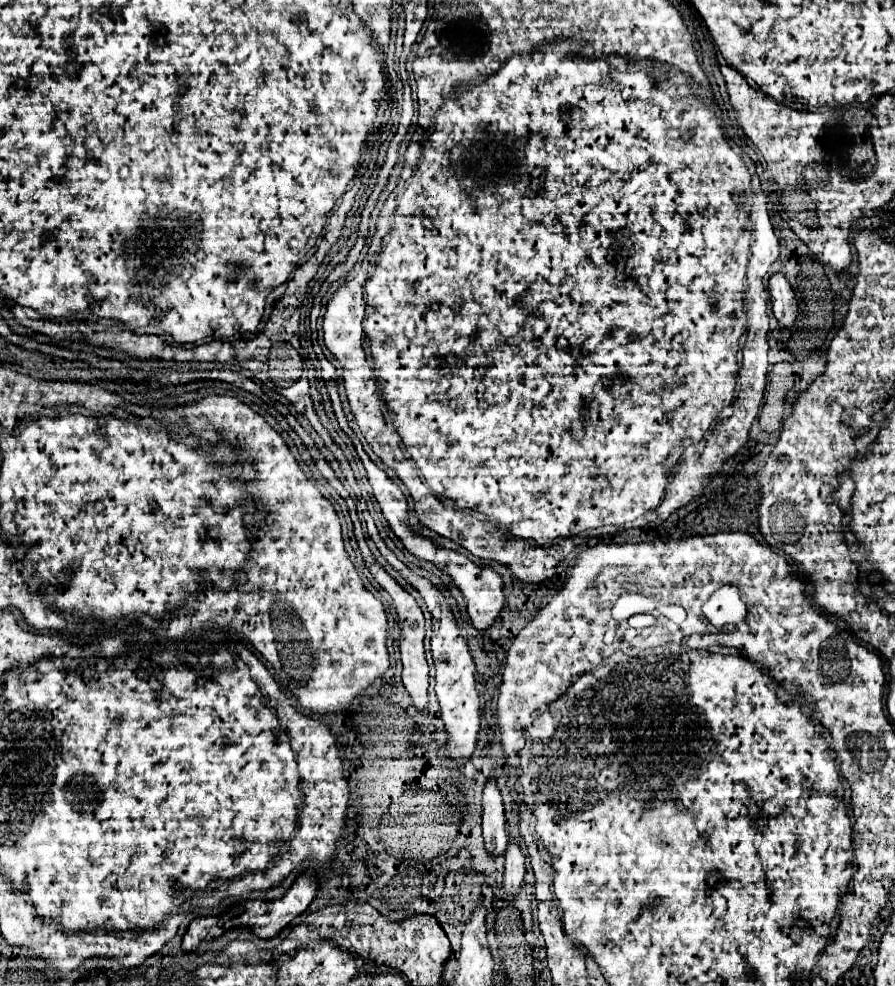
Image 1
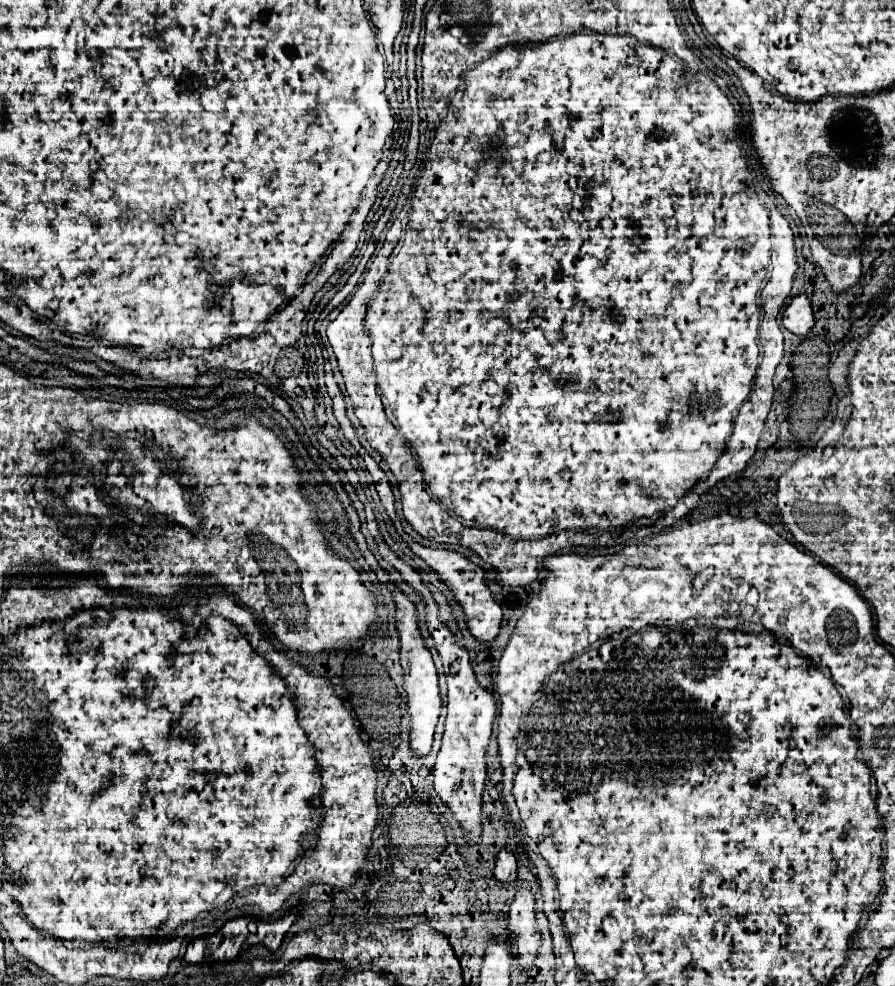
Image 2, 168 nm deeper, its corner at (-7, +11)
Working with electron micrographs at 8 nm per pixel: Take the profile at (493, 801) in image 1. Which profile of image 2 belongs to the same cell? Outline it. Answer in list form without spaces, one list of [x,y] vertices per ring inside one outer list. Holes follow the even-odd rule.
[[[502,849],[502,851],[498,853],[494,877],[496,877],[500,883],[514,883],[514,881],[518,881],[516,857],[514,857],[508,849]]]

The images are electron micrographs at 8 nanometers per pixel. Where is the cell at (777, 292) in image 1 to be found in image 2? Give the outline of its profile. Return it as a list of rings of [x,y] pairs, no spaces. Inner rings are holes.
[[[798,295],[790,301],[790,305],[782,313],[782,323],[794,335],[800,335],[800,337],[810,335],[810,329],[814,327],[814,317],[806,295]]]

